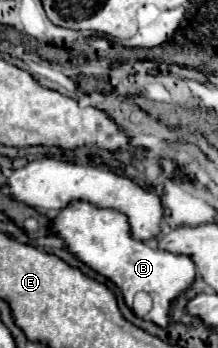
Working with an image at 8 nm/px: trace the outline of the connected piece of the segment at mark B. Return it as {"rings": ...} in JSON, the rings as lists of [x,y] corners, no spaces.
{"rings":[[[70,202],[70,206],[62,208],[50,224],[50,232],[54,232],[66,244],[66,250],[70,254],[78,256],[78,260],[86,262],[94,272],[112,280],[122,290],[128,308],[132,308],[136,292],[148,292],[152,298],[152,310],[148,312],[148,320],[162,328],[168,326],[170,302],[180,292],[184,292],[196,276],[194,262],[188,256],[148,248],[144,242],[130,236],[130,226],[124,214],[108,208],[96,208],[88,202]]]}

